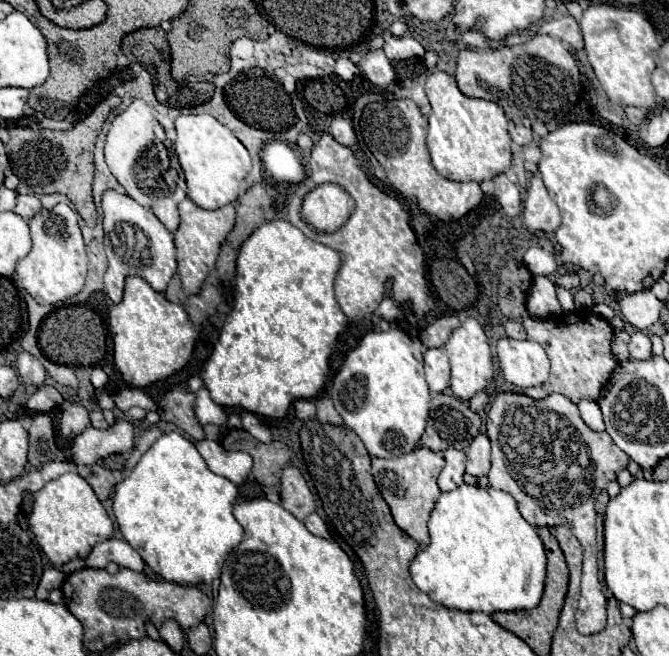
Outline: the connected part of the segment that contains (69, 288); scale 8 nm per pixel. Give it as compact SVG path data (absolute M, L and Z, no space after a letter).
M59 203L53 209L43 209L37 217L29 219L33 249L27 257L17 263L14 282L17 287L25 289L37 303L57 305L73 297L83 289L87 275L87 255L83 247L83 237L77 225L75 211Z

